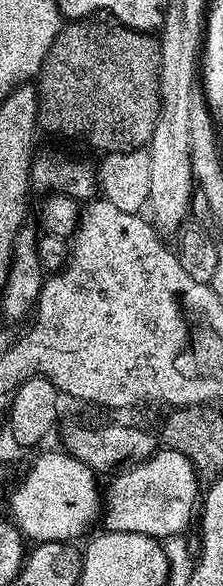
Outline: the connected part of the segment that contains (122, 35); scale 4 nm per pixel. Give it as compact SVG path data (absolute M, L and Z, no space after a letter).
M106 18L69 21L66 25L63 25L61 32L57 34L56 40L53 41L52 48L49 49L48 55L44 58L44 64L41 65L41 72L36 79L39 127L43 131L45 129L48 132L66 138L88 138L88 142L92 147L102 150L101 152L106 154L116 151L143 149L150 143L152 132L156 128L156 120L159 119L159 110L162 107L161 94L159 92L159 68L159 39L155 35L147 31L128 29L122 23Z

